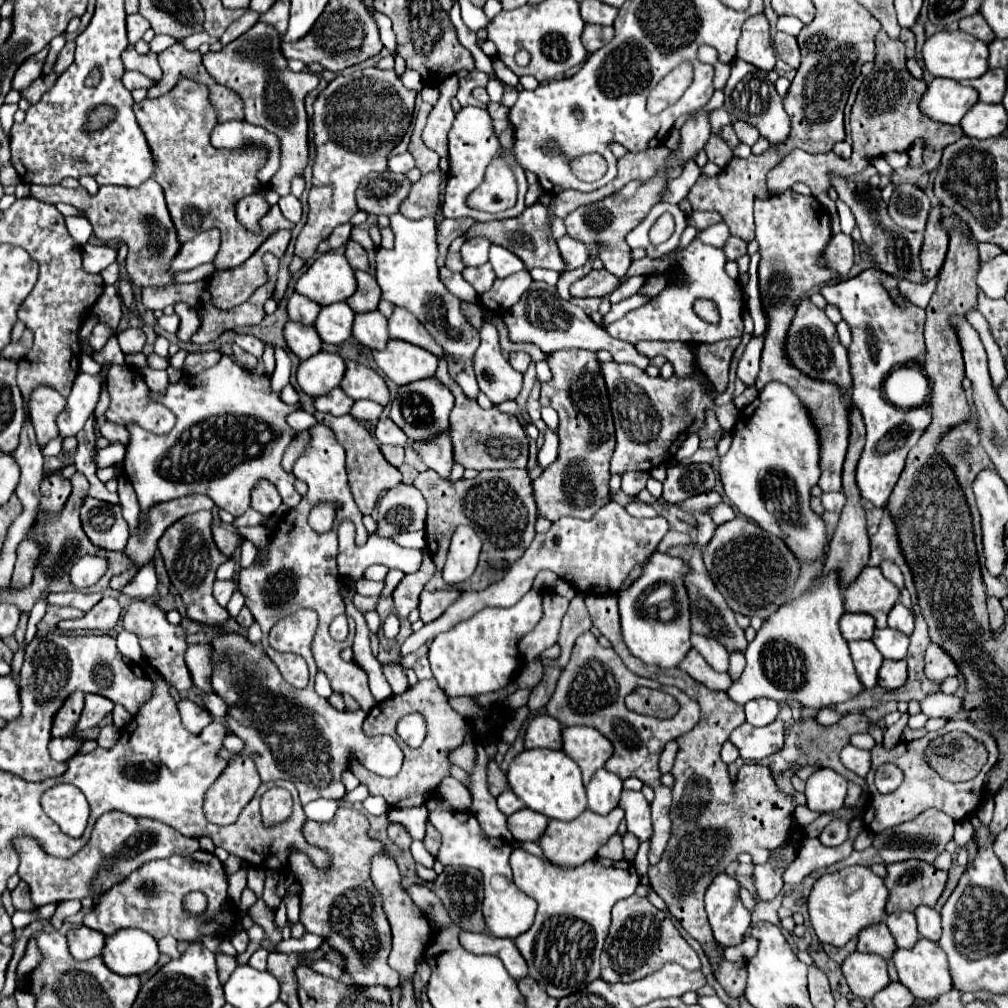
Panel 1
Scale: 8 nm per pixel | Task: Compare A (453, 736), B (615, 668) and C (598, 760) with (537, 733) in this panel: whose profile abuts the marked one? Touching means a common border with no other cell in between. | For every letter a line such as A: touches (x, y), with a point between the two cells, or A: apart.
A: apart
B: touches (555, 719)
C: touches (561, 737)

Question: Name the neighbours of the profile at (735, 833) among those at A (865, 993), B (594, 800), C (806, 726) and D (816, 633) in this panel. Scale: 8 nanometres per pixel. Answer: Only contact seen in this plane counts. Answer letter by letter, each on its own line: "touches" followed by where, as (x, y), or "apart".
A: apart
B: apart
C: touches (775, 780)
D: touches (733, 700)

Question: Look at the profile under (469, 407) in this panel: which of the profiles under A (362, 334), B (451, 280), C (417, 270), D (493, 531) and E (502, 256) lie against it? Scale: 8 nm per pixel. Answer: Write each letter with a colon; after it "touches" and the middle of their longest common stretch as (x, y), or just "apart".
A: apart
B: apart
C: touches (454, 381)
D: touches (503, 468)
E: apart

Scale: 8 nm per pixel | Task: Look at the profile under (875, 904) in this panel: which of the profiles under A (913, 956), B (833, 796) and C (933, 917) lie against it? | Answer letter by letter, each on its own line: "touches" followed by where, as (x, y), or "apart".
A: apart
B: apart
C: apart

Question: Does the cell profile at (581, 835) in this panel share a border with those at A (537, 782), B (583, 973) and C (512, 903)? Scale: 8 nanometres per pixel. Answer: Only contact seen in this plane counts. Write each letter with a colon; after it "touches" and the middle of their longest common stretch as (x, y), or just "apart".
A: touches (568, 820)
B: touches (568, 866)
C: apart

